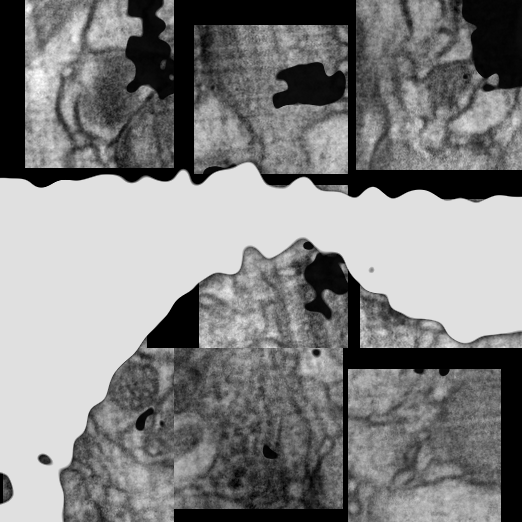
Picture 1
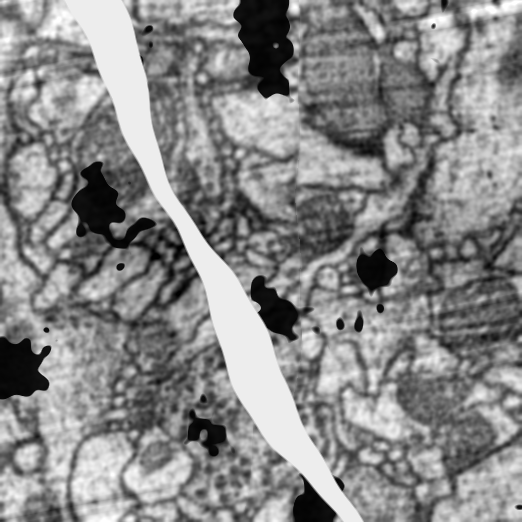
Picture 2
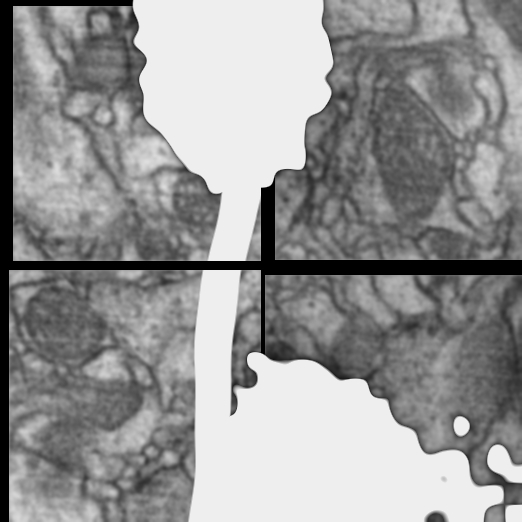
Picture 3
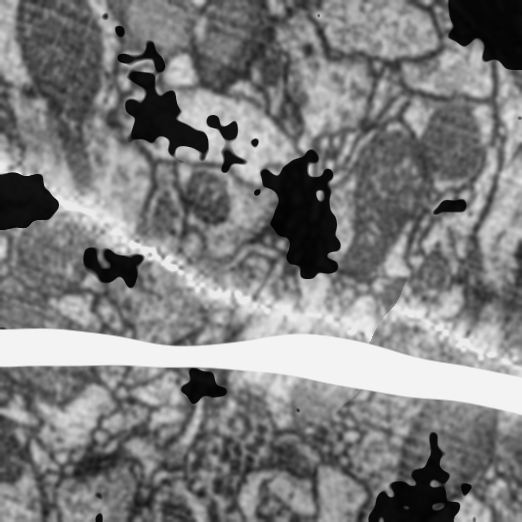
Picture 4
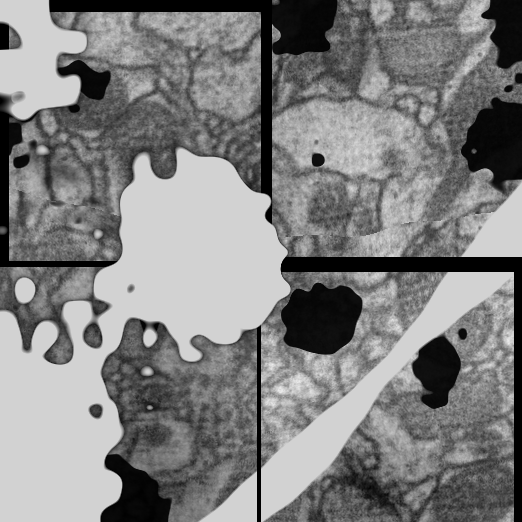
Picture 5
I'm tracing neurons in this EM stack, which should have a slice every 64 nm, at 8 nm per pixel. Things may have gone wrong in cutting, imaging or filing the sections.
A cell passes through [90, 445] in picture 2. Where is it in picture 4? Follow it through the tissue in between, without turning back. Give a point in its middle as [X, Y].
[341, 498]

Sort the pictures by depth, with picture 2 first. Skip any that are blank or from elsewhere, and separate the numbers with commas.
2, 3, 1, 4, 5

